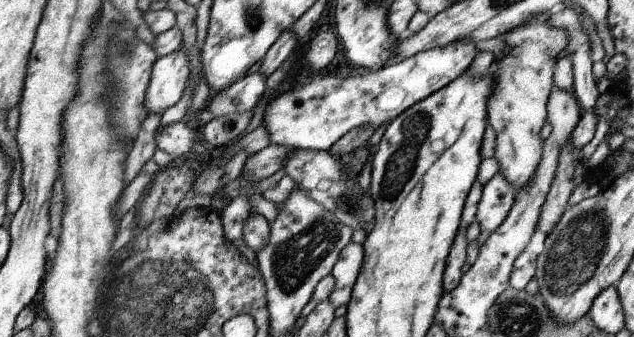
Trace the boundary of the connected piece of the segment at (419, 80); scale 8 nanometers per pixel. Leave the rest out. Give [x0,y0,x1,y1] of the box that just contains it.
[262,41,477,151]

